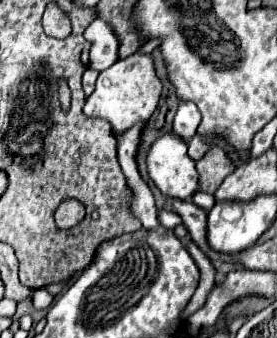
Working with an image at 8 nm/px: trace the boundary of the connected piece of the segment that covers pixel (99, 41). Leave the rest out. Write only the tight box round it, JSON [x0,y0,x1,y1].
[83,18,119,71]

